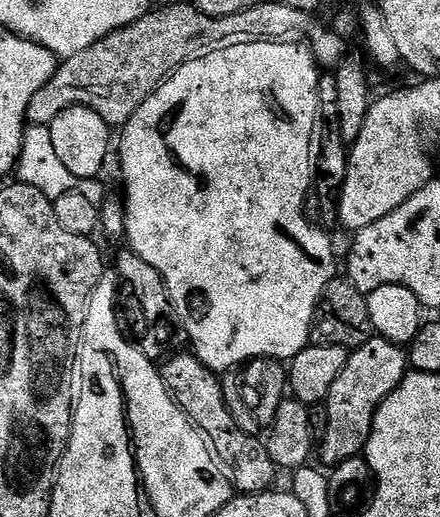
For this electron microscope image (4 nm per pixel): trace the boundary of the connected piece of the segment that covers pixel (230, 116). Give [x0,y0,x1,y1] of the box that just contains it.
[121,41,336,372]

